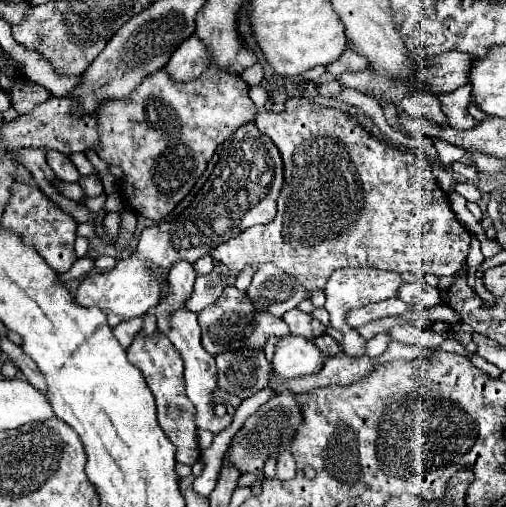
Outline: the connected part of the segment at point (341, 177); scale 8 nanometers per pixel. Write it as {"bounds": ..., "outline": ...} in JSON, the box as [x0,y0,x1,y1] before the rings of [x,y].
{"bounds":[210,98,472,292],"outline":[[[290,98],[284,106],[286,108],[280,114],[262,110],[256,116],[258,130],[274,140],[284,160],[284,184],[278,196],[278,214],[270,224],[254,226],[238,238],[210,250],[214,260],[236,272],[242,272],[248,264],[258,268],[264,262],[274,262],[280,270],[298,278],[310,292],[324,290],[330,274],[346,266],[370,266],[396,274],[434,274],[438,278],[454,276],[464,268],[472,236],[456,220],[450,210],[448,194],[438,186],[432,166],[426,160],[372,136],[346,110],[322,106],[306,98]]]}

